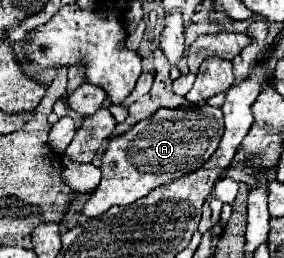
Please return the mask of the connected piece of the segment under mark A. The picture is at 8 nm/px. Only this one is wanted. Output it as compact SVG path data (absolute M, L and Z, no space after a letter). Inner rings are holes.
M206 102L188 108L160 108L152 118L138 122L128 132L108 142L100 164L102 182L84 204L82 214L100 216L110 206L132 204L148 196L154 188L198 170L218 148L222 132L222 110Z

